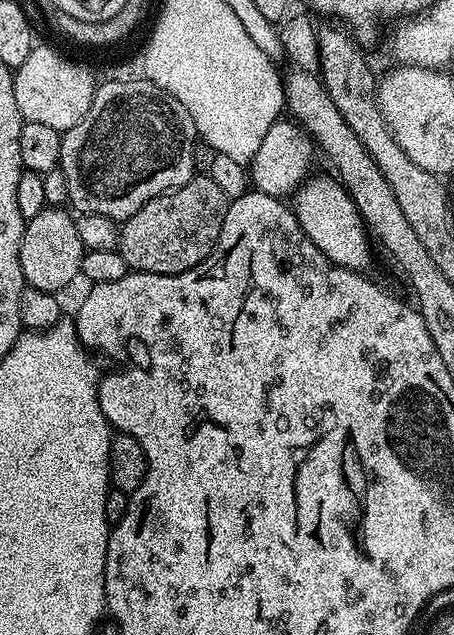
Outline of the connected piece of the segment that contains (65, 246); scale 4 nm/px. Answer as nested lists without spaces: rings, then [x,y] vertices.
[[[47,206],[26,223],[21,236],[19,262],[28,287],[57,294],[60,288],[67,287],[73,279],[81,276],[81,259],[86,250],[79,238],[76,219],[65,211],[61,206]]]

